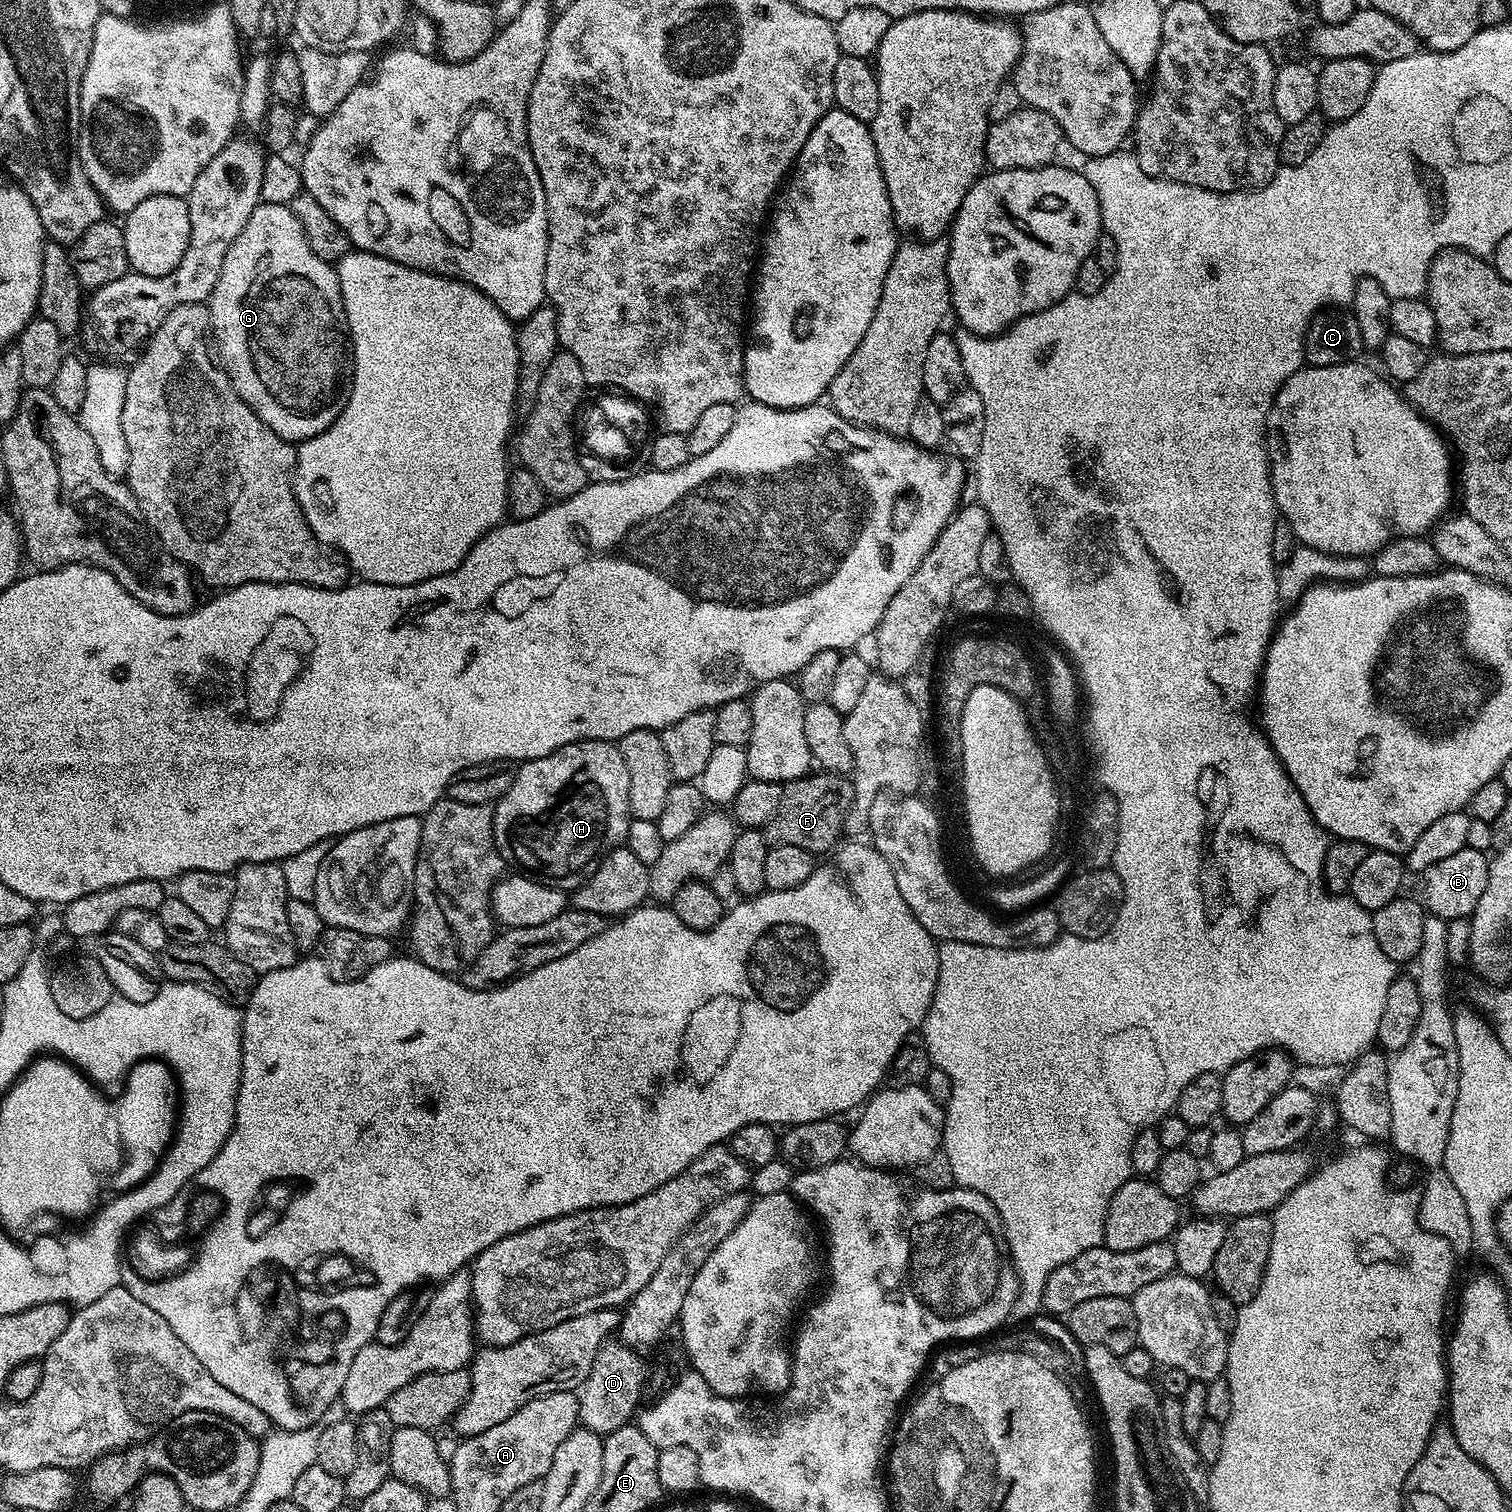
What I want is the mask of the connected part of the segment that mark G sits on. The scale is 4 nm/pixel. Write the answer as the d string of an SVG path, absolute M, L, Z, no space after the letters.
M266 204L256 205L254 214L242 226L242 234L234 238L230 250L226 250L226 258L222 262L222 274L218 274L218 282L214 286L212 295L207 301L208 313L212 316L211 339L218 349L218 360L224 372L228 376L229 382L234 386L238 398L274 430L284 440L299 442L309 440L322 430L326 430L338 418L338 414L344 409L344 404L348 400L348 389L350 387L350 341L348 338L348 323L344 313L344 303L340 293L340 283L336 277L336 269L333 265L326 263L306 242L306 234L302 234L302 226L298 226L298 218L294 218L291 207L287 204Z

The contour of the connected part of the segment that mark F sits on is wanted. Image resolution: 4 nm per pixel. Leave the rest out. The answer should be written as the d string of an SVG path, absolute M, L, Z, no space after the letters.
M820 770L817 773L817 776L809 774L783 785L782 802L778 802L774 818L766 825L769 845L802 846L802 850L813 854L828 854L837 847L836 839L840 831L845 831L848 813L852 810L852 781L848 776L839 776L833 772Z

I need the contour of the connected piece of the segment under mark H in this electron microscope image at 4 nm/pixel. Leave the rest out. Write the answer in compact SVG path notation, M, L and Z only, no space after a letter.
M579 740L542 758L523 761L517 768L516 777L492 808L494 842L500 856L505 865L513 864L513 869L551 888L575 890L592 877L609 852L628 839L630 774L626 774L620 749L607 740Z

